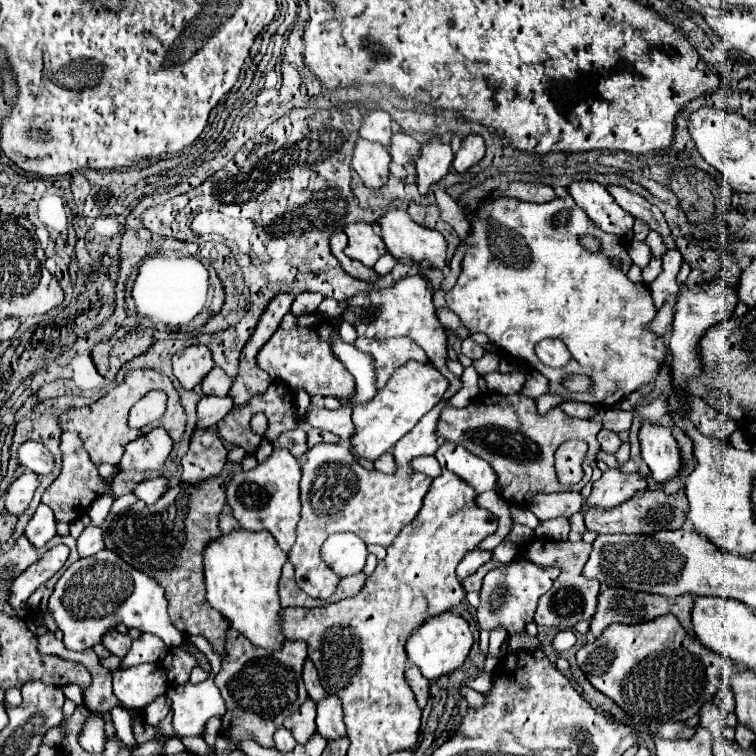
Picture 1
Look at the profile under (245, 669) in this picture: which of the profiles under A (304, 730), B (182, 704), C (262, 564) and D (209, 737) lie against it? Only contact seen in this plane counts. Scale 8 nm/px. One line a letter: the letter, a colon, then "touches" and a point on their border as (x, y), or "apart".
A: touches (286, 717)
B: touches (220, 695)
C: touches (252, 643)
D: touches (221, 725)

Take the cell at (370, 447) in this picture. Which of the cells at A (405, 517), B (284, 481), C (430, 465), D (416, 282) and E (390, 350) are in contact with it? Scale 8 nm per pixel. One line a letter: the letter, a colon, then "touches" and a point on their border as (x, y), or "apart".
A: touches (416, 425)
B: apart
C: apart
D: touches (443, 375)
E: touches (399, 367)

